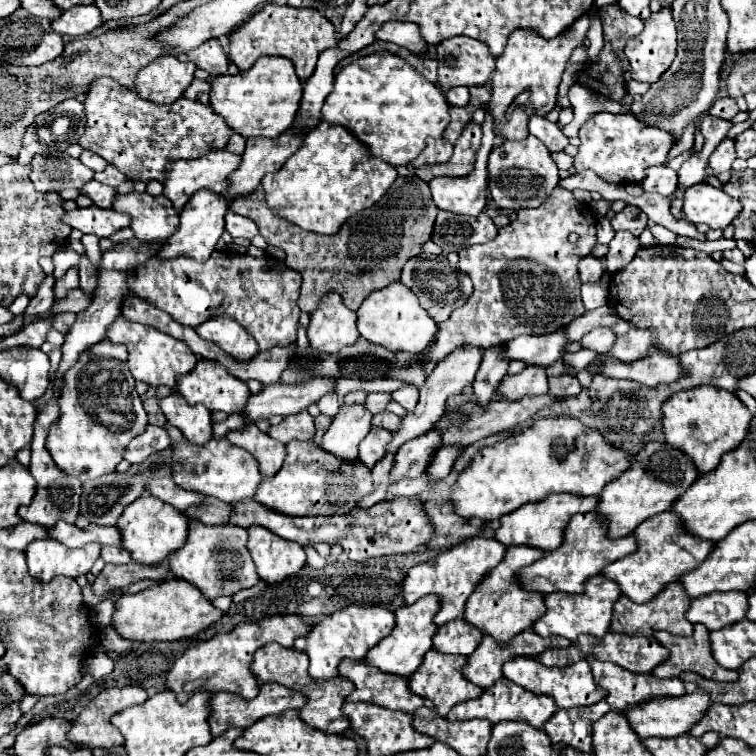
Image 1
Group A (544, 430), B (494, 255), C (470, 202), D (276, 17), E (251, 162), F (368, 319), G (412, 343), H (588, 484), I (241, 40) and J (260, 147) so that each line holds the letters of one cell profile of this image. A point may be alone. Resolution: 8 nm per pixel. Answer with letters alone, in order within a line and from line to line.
A H
B
C
D I
E J
F G

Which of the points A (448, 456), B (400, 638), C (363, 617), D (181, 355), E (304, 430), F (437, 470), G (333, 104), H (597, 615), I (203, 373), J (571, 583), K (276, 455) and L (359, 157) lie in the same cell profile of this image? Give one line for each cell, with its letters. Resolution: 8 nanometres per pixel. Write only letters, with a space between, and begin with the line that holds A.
A F
B
C
D
E
G
H
I
J
K
L

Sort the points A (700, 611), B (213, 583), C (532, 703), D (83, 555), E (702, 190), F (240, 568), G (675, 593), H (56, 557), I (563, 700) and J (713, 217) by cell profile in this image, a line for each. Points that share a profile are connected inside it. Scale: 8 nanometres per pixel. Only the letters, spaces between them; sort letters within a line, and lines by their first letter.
A
B F
C
D H
E J
G
I

